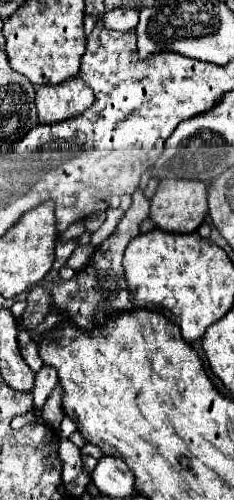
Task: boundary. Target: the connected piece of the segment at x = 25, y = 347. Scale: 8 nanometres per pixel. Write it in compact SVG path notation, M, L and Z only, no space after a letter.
M20 328L20 332L18 332L18 344L20 344L20 352L22 352L22 358L26 360L26 364L28 364L34 372L38 372L38 370L44 366L44 362L42 362L42 358L38 356L38 346L36 346L36 342L32 340L32 336L28 334L28 330Z

